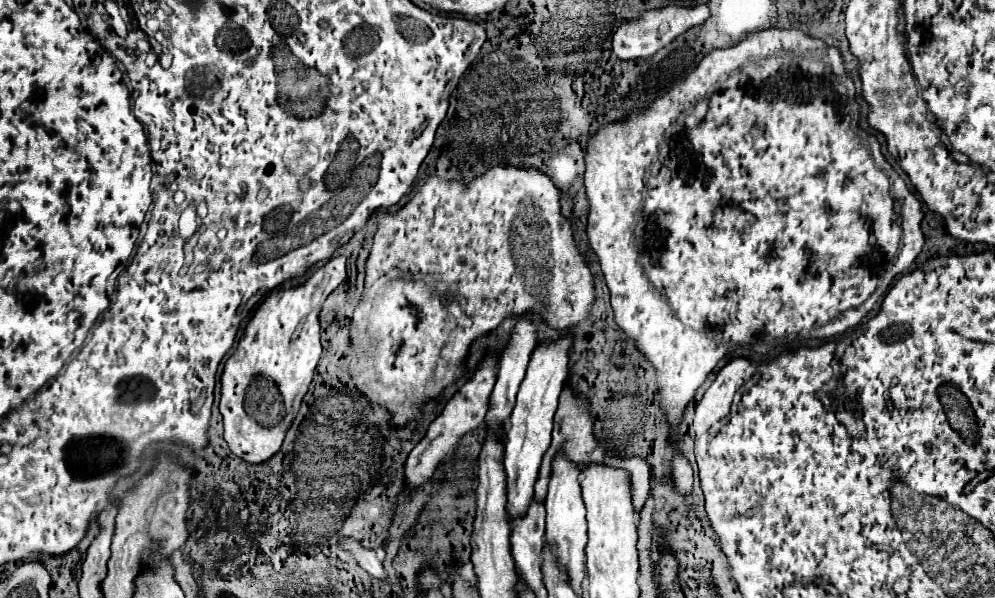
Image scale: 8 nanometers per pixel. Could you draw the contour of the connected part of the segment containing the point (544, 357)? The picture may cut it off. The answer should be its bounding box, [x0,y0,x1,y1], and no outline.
[504,336,572,522]

